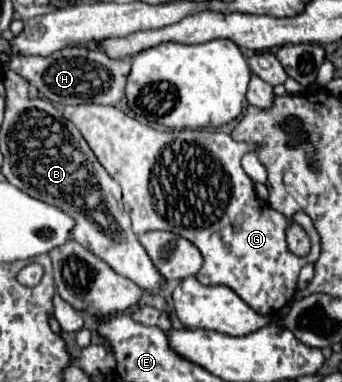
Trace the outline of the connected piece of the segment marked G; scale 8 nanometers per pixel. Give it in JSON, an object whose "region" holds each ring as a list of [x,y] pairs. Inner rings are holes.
{"region":[[[76,105],[66,107],[64,117],[72,121],[82,137],[88,141],[100,165],[108,171],[108,175],[120,183],[124,207],[132,217],[132,231],[142,235],[146,231],[162,229],[176,233],[188,241],[192,241],[202,257],[204,265],[198,271],[196,279],[202,285],[226,285],[240,295],[254,311],[260,315],[278,313],[294,295],[296,281],[304,265],[314,263],[320,255],[320,235],[306,213],[296,215],[296,223],[302,225],[312,239],[312,251],[306,257],[296,257],[286,247],[286,227],[288,219],[270,211],[268,203],[256,197],[252,179],[244,173],[240,161],[246,153],[258,151],[254,143],[238,143],[228,133],[220,131],[158,131],[138,119],[126,115],[118,107],[106,105]]]}

